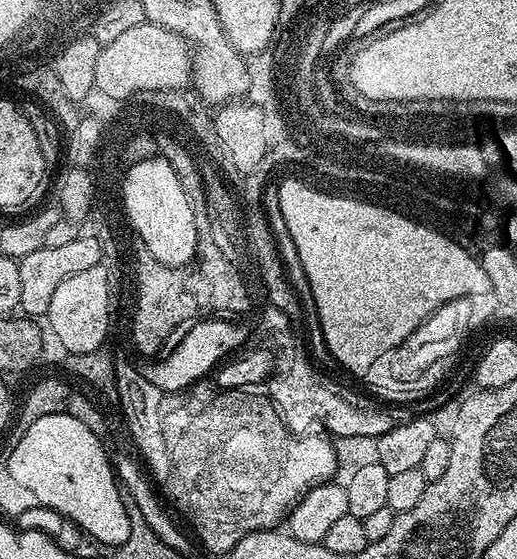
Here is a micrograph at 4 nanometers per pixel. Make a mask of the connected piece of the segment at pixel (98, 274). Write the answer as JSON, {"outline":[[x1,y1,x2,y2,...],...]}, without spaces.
{"outline":[[101,264,90,267,79,275,70,275,70,279,62,279,62,283,58,283,58,291,50,295,46,325,47,328,52,329,68,354,94,351,105,344,104,340,107,339,110,329,109,296,107,273]]}

